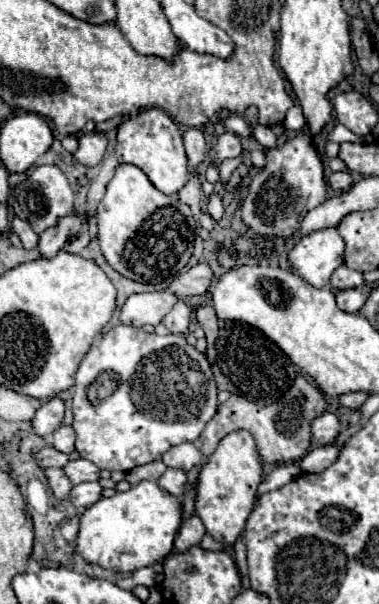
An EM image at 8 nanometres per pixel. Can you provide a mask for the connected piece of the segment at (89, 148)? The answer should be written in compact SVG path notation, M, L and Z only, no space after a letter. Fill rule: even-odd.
M91 132L91 134L83 134L79 138L79 150L75 152L77 162L81 162L83 166L97 166L105 154L109 140L103 132Z

